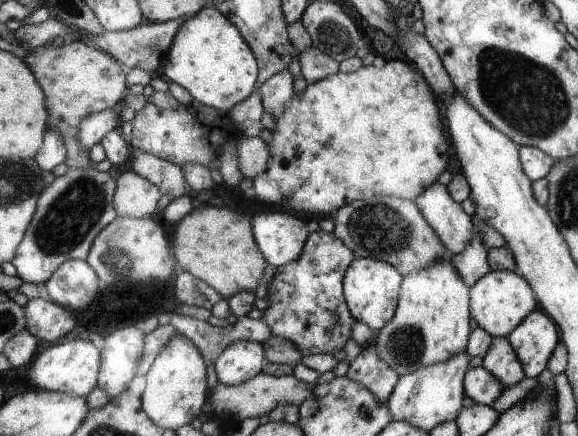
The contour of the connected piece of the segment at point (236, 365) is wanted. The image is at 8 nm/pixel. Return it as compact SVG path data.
M236 341L214 363L218 380L228 386L248 382L262 373L267 362L263 343Z

